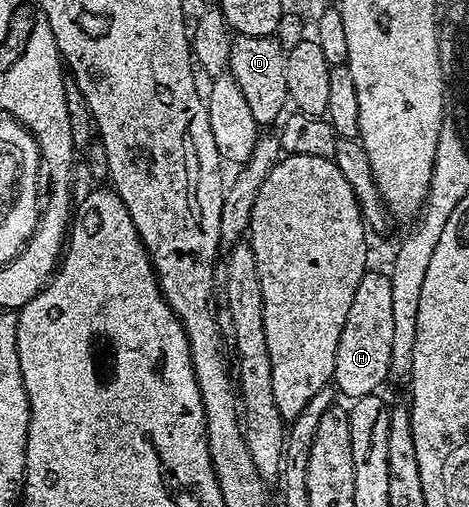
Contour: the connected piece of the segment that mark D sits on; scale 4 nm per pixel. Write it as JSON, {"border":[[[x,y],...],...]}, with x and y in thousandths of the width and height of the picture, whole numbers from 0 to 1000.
{"border":[[[497,71],[486,138],[499,148],[525,203],[533,203],[533,221],[539,223],[548,247],[571,250],[578,249],[571,247],[578,239],[599,237],[608,221],[606,207],[616,205],[610,172],[610,101],[588,81],[586,71]]]}

